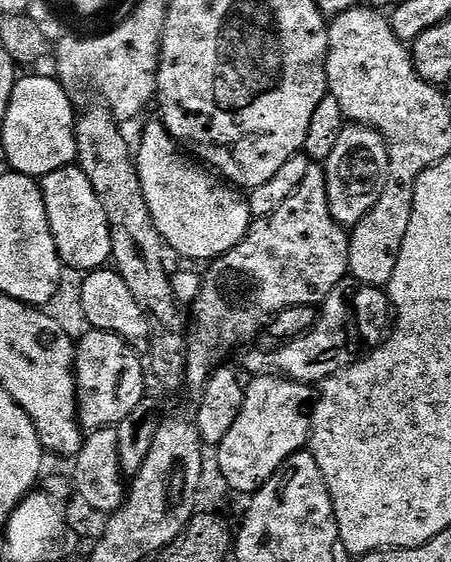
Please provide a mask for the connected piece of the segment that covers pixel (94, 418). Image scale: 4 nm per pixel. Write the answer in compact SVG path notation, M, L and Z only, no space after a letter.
M86 332L75 345L75 389L79 399L79 427L92 433L115 425L141 403L148 391L149 376L140 353L117 334Z

